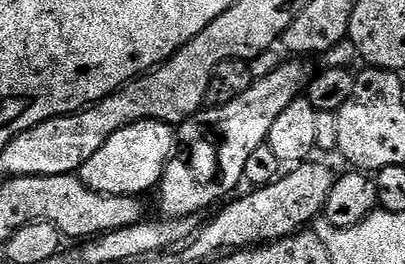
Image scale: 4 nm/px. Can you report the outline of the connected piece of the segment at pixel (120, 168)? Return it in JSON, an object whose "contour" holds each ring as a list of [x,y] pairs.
{"contour":[[[139,121],[119,129],[102,147],[98,147],[96,154],[86,159],[86,163],[78,171],[80,180],[99,193],[110,195],[144,195],[147,189],[155,190],[159,186],[166,163],[172,157],[176,148],[176,129],[164,121]]]}

